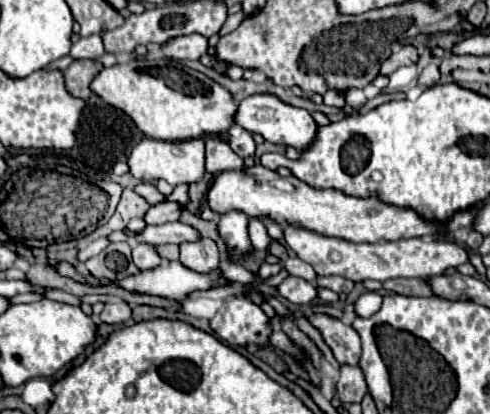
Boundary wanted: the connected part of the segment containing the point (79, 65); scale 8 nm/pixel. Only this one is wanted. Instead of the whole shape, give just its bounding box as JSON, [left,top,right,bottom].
[64,60,104,98]

